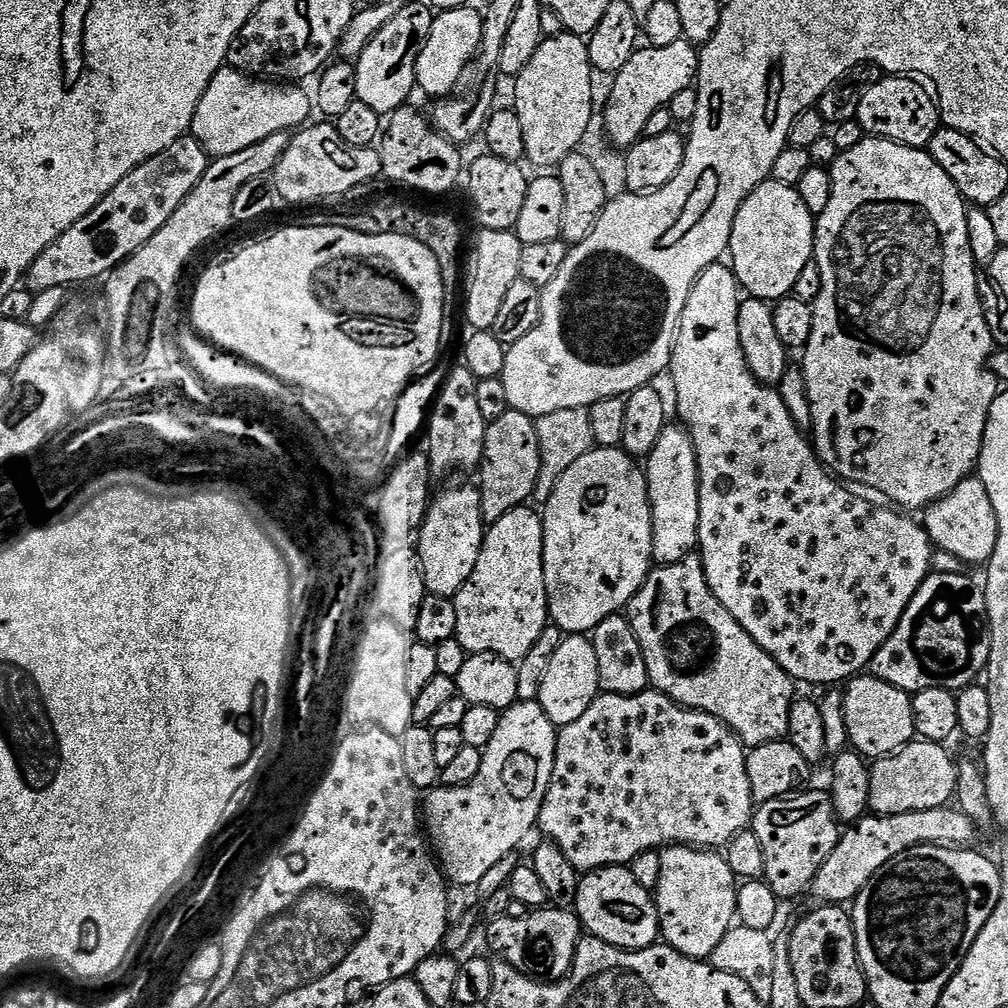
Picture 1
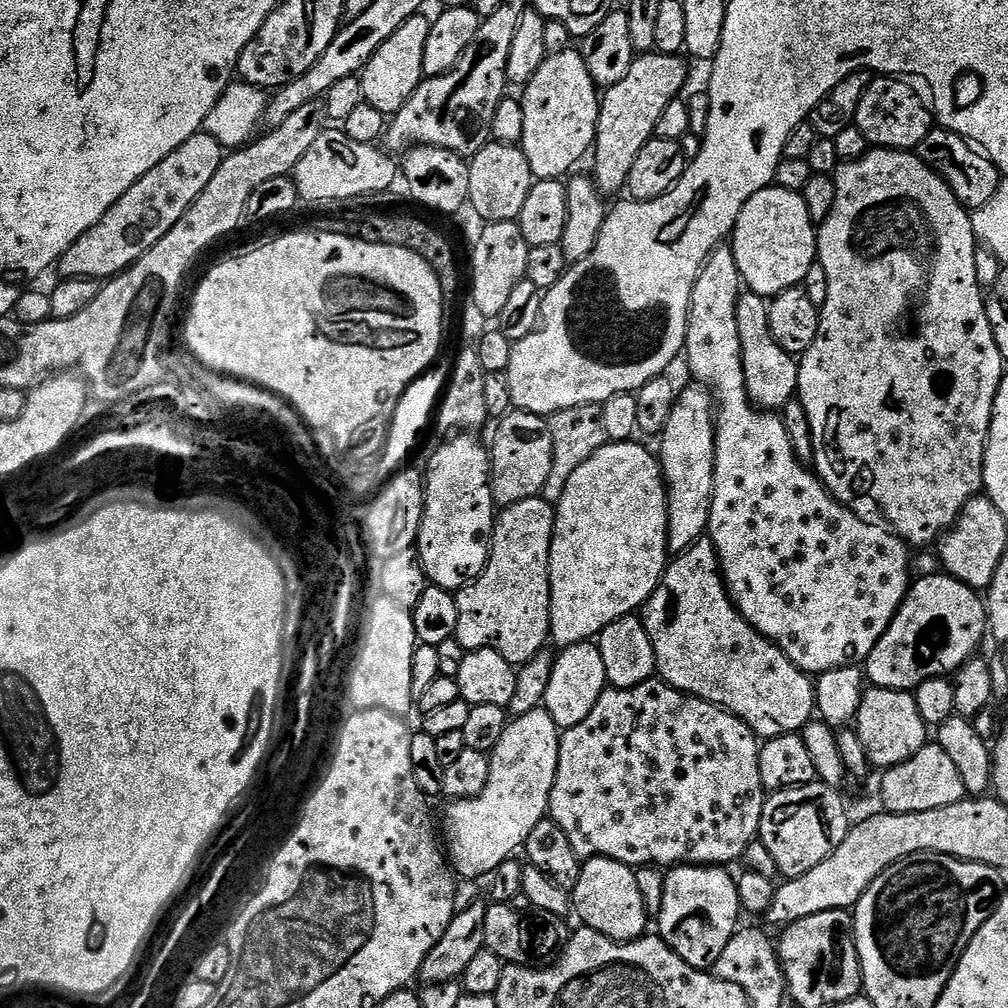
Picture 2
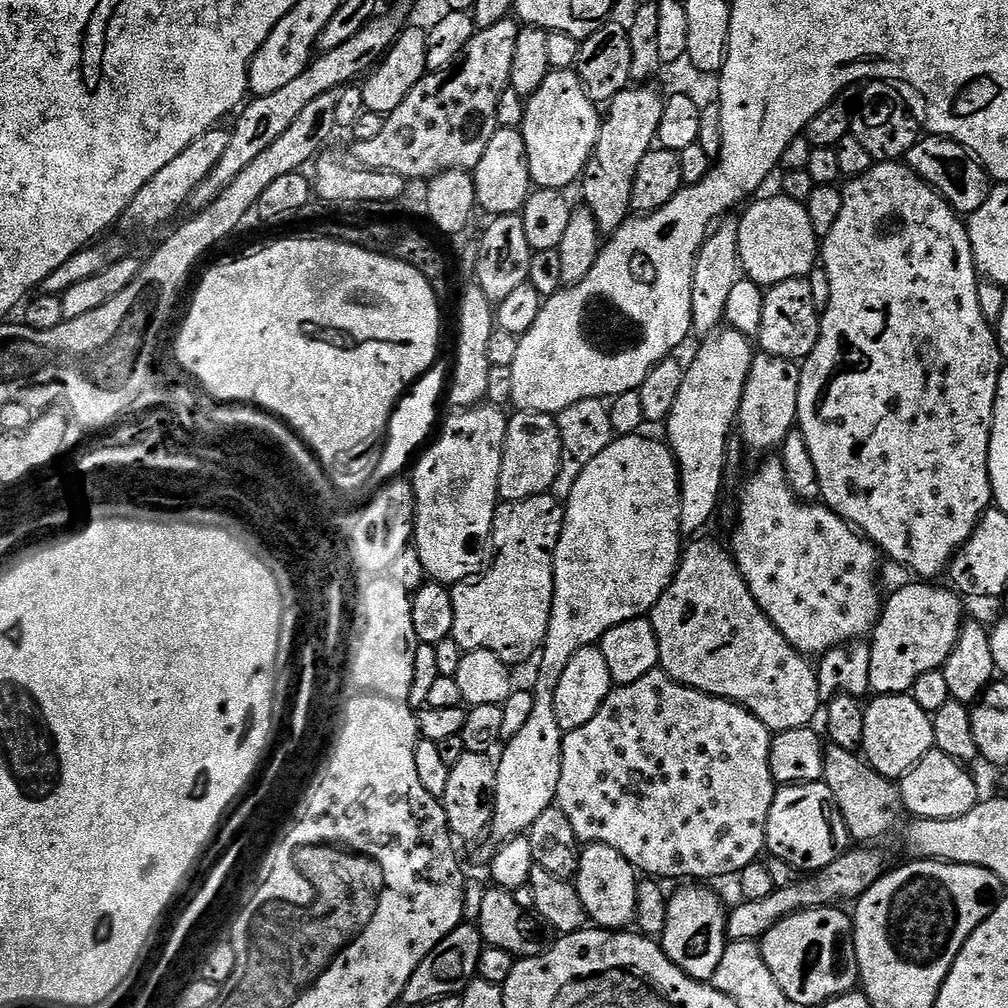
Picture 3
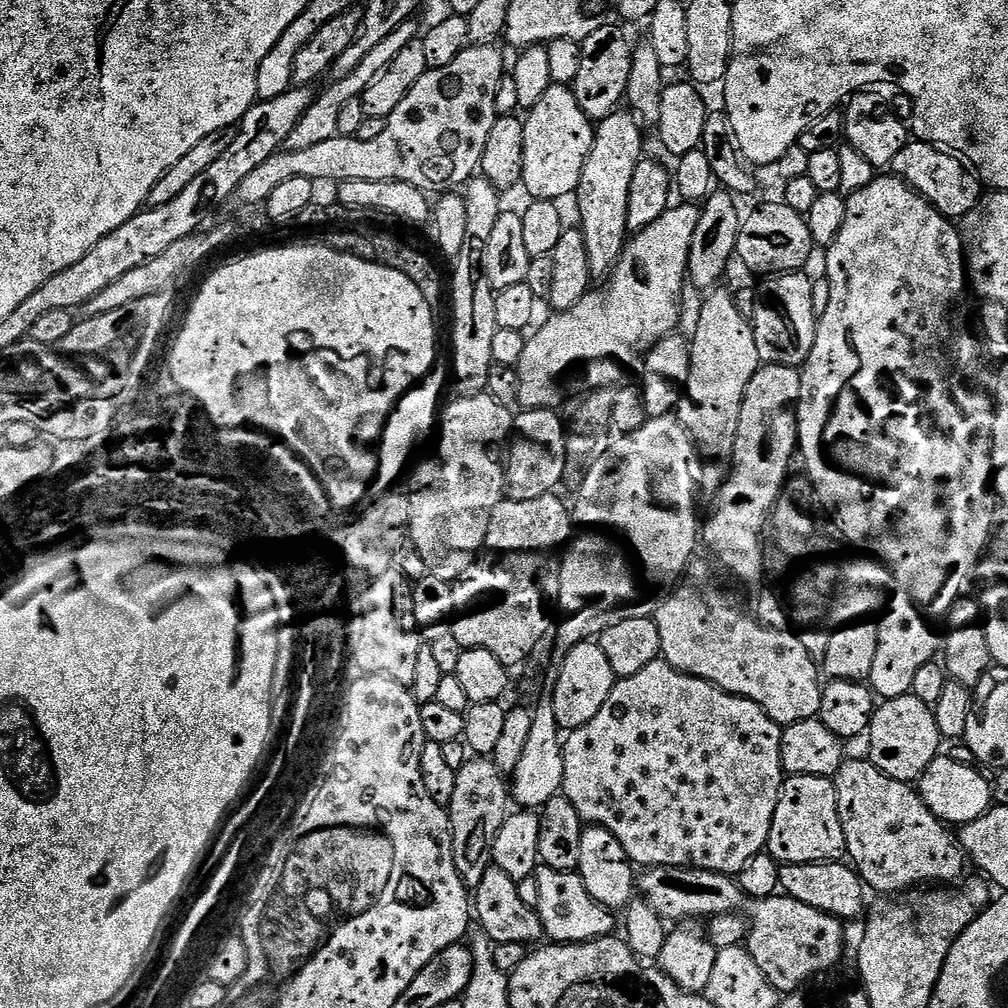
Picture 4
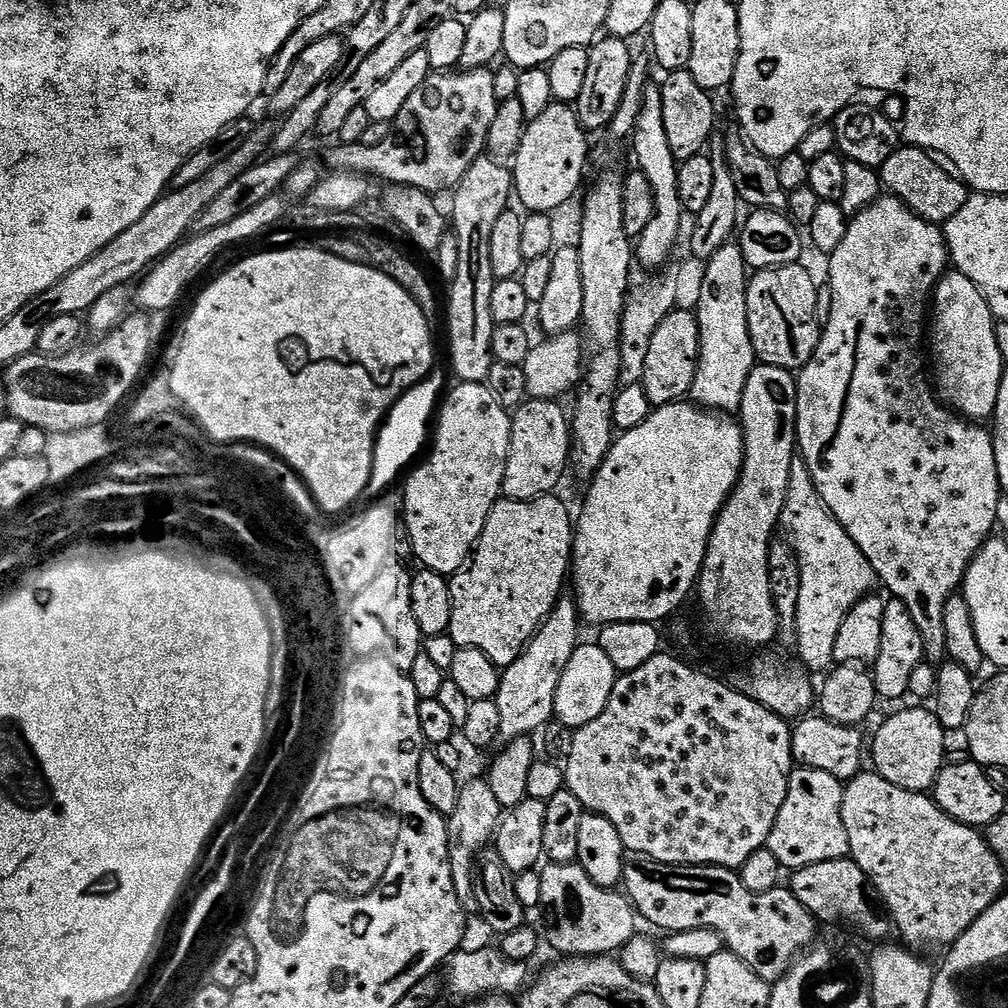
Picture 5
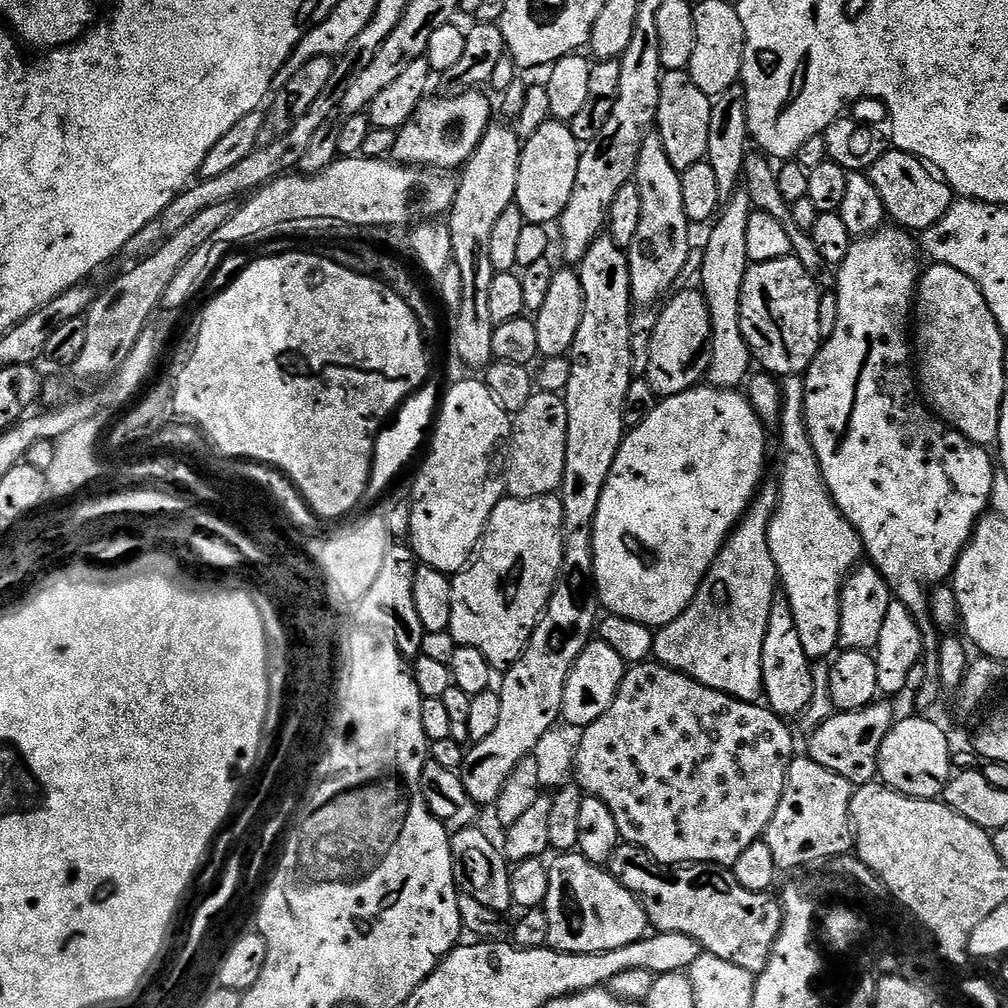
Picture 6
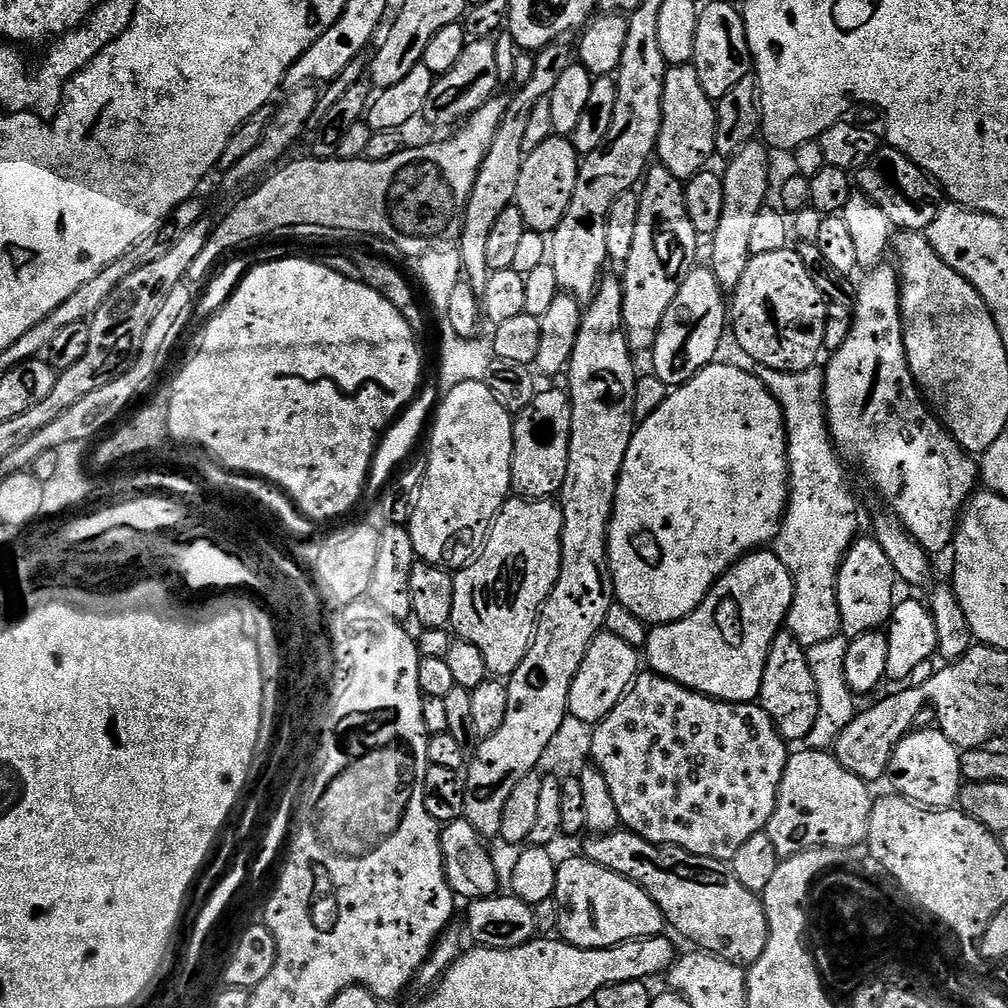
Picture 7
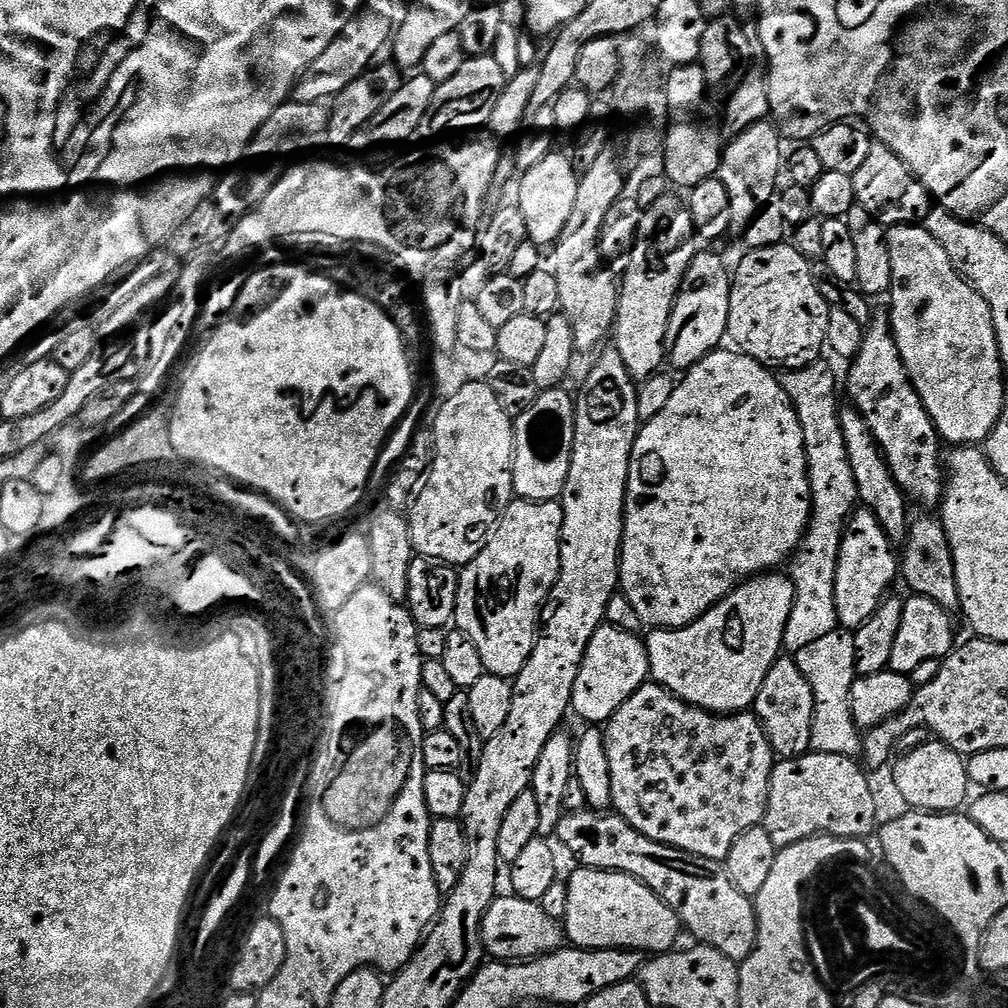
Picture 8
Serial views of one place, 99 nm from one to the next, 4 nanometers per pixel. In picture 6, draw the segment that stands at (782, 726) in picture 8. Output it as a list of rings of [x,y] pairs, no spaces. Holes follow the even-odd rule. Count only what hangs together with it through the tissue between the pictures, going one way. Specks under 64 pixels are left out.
[[[773,610],[770,622],[766,626],[766,642],[762,642],[762,682],[764,683],[763,699],[767,707],[777,716],[803,717],[814,698],[813,661],[809,660],[806,650],[798,635],[798,626],[794,622],[791,610]]]

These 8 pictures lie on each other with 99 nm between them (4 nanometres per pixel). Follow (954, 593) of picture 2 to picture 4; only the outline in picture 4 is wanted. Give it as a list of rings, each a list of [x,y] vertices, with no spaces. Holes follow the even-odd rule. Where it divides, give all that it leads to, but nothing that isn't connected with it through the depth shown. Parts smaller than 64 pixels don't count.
[[[897,591],[883,609],[876,629],[878,630],[878,655],[874,657],[874,670],[870,670],[867,683],[881,701],[893,700],[911,693],[914,674],[922,666],[933,663],[942,648],[942,640],[927,624],[925,613],[904,592]]]

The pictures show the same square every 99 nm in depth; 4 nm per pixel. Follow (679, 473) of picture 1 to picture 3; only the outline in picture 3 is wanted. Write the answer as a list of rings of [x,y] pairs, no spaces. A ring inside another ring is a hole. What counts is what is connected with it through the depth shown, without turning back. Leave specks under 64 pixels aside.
[[[727,326],[711,333],[701,343],[698,356],[684,369],[682,386],[678,386],[678,398],[674,398],[674,410],[670,410],[666,427],[666,443],[676,456],[680,468],[680,530],[681,533],[700,534],[712,520],[720,504],[720,491],[724,488],[724,467],[728,464],[728,439],[734,436],[734,425],[740,414],[740,403],[750,374],[754,344],[749,337]]]

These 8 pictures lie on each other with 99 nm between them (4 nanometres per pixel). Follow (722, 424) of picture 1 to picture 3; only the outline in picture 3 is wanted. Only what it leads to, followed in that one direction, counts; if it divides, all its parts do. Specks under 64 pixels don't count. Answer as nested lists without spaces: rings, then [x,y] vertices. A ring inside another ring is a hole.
[[[728,214],[709,231],[700,253],[696,256],[692,279],[692,327],[697,333],[711,334],[721,327],[730,289],[741,275],[740,251],[738,250],[739,219]],[[779,458],[768,459],[772,460],[766,461],[753,474],[752,481],[745,486],[744,493],[740,496],[740,521],[737,522],[736,529],[732,532],[730,551],[733,560],[735,560],[738,566],[738,570],[742,574],[742,578],[746,582],[746,586],[750,586],[750,594],[754,594],[754,602],[758,602],[758,606],[766,614],[766,618],[770,618],[770,622],[774,622],[776,629],[783,634],[786,642],[790,642],[792,648],[796,648],[809,658],[819,658],[825,652],[830,651],[831,648],[837,648],[843,644],[850,644],[853,640],[864,640],[880,621],[880,613],[882,611],[882,585],[878,579],[878,573],[882,567],[882,556],[871,540],[861,535],[853,525],[841,518],[831,508],[820,502],[805,502],[799,500],[794,494],[794,490],[790,490],[790,486],[786,482],[786,474],[782,470],[782,462]]]

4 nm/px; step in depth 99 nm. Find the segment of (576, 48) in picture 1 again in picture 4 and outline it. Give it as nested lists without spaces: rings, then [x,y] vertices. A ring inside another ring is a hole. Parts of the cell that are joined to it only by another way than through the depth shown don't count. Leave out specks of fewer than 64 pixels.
[[[552,83],[536,105],[527,109],[523,122],[526,175],[522,188],[529,192],[532,200],[560,202],[563,196],[571,197],[582,178],[582,166],[596,137],[593,121],[589,120],[582,106],[578,106],[576,93],[571,87]]]

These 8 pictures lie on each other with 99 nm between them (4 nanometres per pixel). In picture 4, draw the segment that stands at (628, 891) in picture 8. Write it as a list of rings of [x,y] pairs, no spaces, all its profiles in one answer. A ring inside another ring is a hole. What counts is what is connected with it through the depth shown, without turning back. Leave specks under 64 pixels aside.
[[[540,866],[535,871],[534,879],[538,882],[536,911],[540,914],[544,935],[549,941],[558,944],[585,944],[588,940],[611,936],[617,931],[617,917],[615,920],[612,917],[615,915],[609,909],[590,898],[590,890],[586,890],[579,871],[563,872]]]

